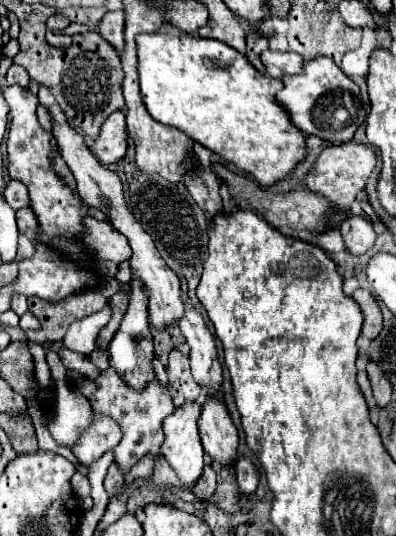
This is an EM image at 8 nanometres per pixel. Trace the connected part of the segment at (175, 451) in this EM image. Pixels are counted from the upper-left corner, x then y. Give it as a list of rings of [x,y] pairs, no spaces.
[[[186,402],[164,420],[166,438],[162,444],[162,454],[186,488],[198,480],[204,468],[204,448],[198,436],[200,412],[202,406],[198,402]]]

